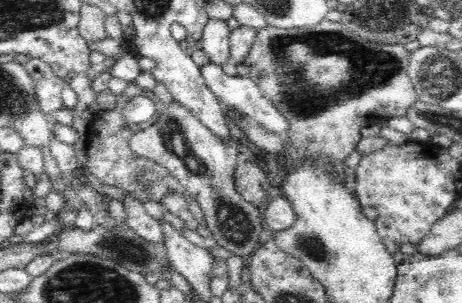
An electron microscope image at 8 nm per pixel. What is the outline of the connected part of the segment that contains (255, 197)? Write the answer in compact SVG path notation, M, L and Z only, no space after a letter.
M248 161L237 165L235 183L238 192L246 201L260 208L268 200L267 191L270 188L266 172L256 162Z

